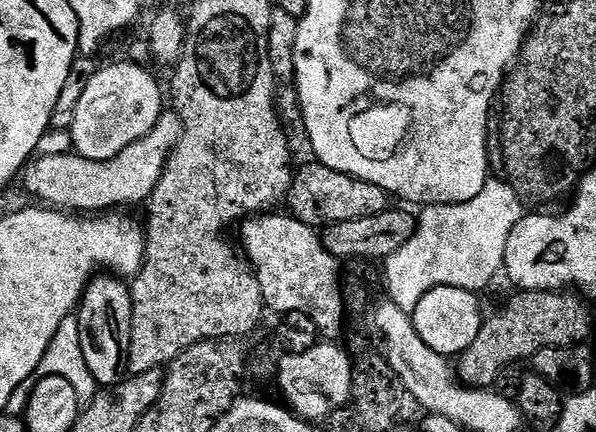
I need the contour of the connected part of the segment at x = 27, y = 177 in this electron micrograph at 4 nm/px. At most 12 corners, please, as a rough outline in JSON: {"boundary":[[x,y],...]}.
{"boundary":[[166,109],[116,153],[39,154],[20,183],[70,213],[142,205],[181,139]]}

